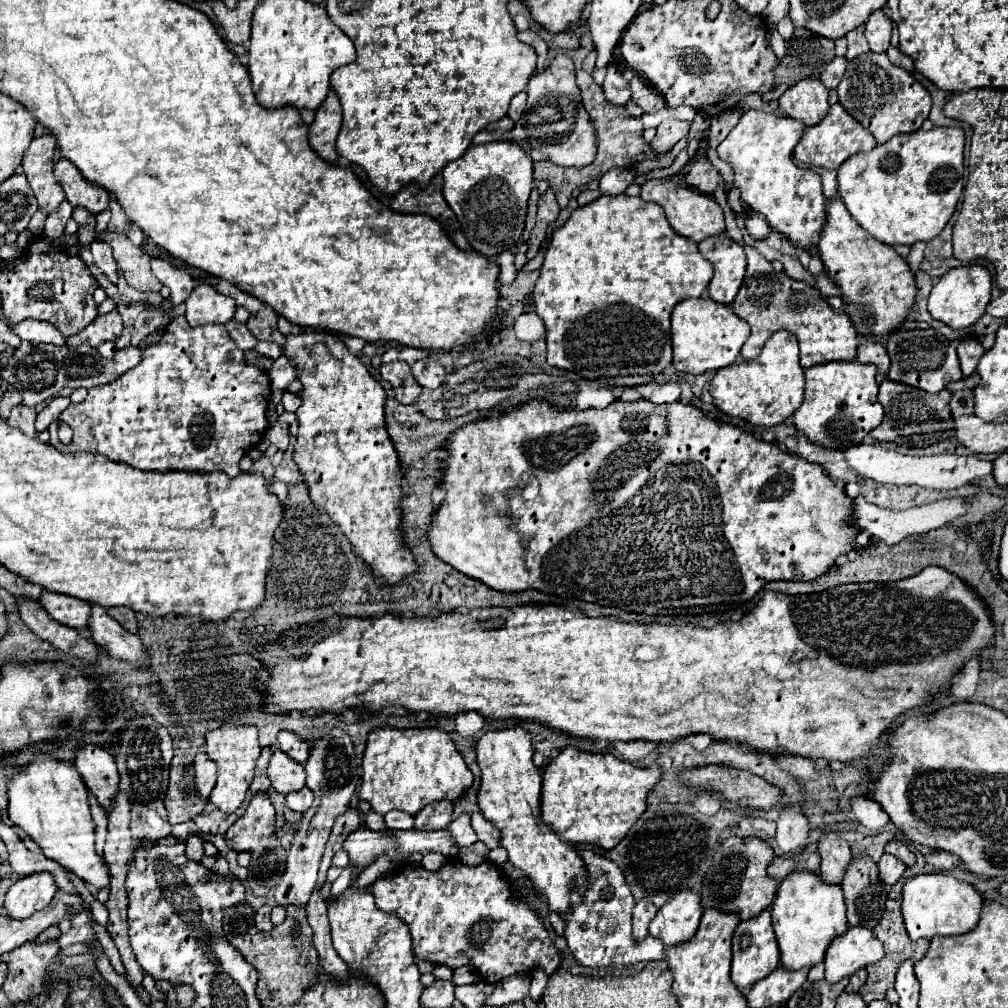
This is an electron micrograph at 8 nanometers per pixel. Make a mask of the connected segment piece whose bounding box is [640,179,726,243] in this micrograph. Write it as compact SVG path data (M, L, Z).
M648 179L642 185L640 197L644 201L654 201L654 203L662 205L662 209L666 213L666 219L672 225L672 229L678 235L688 237L688 239L692 239L696 243L700 243L702 239L706 239L710 235L716 235L716 233L720 233L720 231L726 229L724 227L724 213L722 213L720 205L712 199L712 195L704 195L704 193L694 191L694 189L676 185L670 179Z

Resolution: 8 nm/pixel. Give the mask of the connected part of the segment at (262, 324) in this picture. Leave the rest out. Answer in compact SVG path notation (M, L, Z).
M262 305L262 309L258 313L250 315L246 327L248 327L248 331L256 339L260 339L260 341L274 341L274 343L278 343L282 347L284 341L286 341L286 337L278 331L276 321L278 321L276 311L270 305Z

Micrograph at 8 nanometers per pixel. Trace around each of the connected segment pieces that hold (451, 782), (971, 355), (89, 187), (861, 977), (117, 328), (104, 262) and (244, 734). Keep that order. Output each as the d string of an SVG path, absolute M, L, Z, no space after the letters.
M384 725L368 733L362 757L360 799L368 801L380 815L386 815L392 809L416 815L432 801L456 801L472 785L472 779L468 765L446 731L436 727L396 729Z
M966 337L958 343L958 359L960 359L960 367L962 367L962 373L964 377L972 375L974 369L976 369L976 363L978 359L982 357L984 353L984 347L980 341L972 339L972 337Z
M60 159L54 165L54 177L62 185L66 199L72 207L84 207L94 215L108 209L110 195L104 189L88 183L68 159Z
M860 969L860 971L856 971L856 973L850 977L850 983L846 985L846 991L858 993L858 989L864 985L864 981L866 981L866 969Z
M114 309L106 315L98 315L96 321L92 321L88 327L84 327L84 333L76 333L72 337L68 337L68 347L76 347L76 345L90 345L90 347L98 347L104 341L116 341L122 335L122 317L120 313Z
M94 241L90 245L90 251L94 257L94 265L108 277L108 281L112 281L116 285L118 283L118 269L116 269L116 261L112 257L112 249L102 241Z
M224 725L220 729L212 729L206 733L206 743L202 749L208 753L210 759L214 759L218 763L218 783L212 789L208 799L224 813L234 813L240 807L240 803L244 801L244 795L254 777L254 765L260 755L258 731L254 725L242 725L242 727Z

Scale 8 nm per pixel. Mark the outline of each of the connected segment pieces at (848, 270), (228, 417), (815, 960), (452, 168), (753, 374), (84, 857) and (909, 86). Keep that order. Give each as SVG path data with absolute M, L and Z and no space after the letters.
M840 197L826 199L826 213L828 219L824 219L818 249L828 277L842 289L844 311L860 335L886 337L906 319L908 309L914 305L914 275L894 247L876 241L868 231L860 229Z
M180 315L164 331L162 339L142 351L142 361L116 381L88 389L88 397L82 403L72 403L60 415L74 431L68 445L58 439L58 421L50 423L50 443L60 453L100 453L112 461L128 463L144 471L224 471L230 477L240 473L240 459L254 449L268 427L268 401L272 395L268 373L244 359L244 353L228 337L224 325L204 325L188 329L186 319Z
M810 871L792 873L780 883L774 905L772 905L774 933L780 947L780 965L788 971L802 967L814 967L824 961L826 949L832 939L840 937L848 929L846 905L840 885L828 885Z
M510 141L472 145L462 157L450 161L442 175L444 199L456 213L474 251L494 257L514 249L524 231L526 205L532 191L532 159L522 147Z
M778 331L766 341L762 353L756 359L738 361L716 371L714 379L710 381L714 405L726 415L740 417L752 425L772 427L784 423L784 419L792 415L804 399L804 369L798 359L796 337L788 331Z
M36 753L28 765L8 777L6 811L10 821L20 825L42 847L48 859L58 861L62 867L74 871L80 879L96 887L106 887L110 877L94 849L94 823L86 797L86 785L72 763L46 753Z
M872 51L848 61L846 73L838 85L838 97L840 105L860 121L878 143L886 143L892 135L920 129L932 107L928 89L924 89L906 69L892 65L886 53Z

